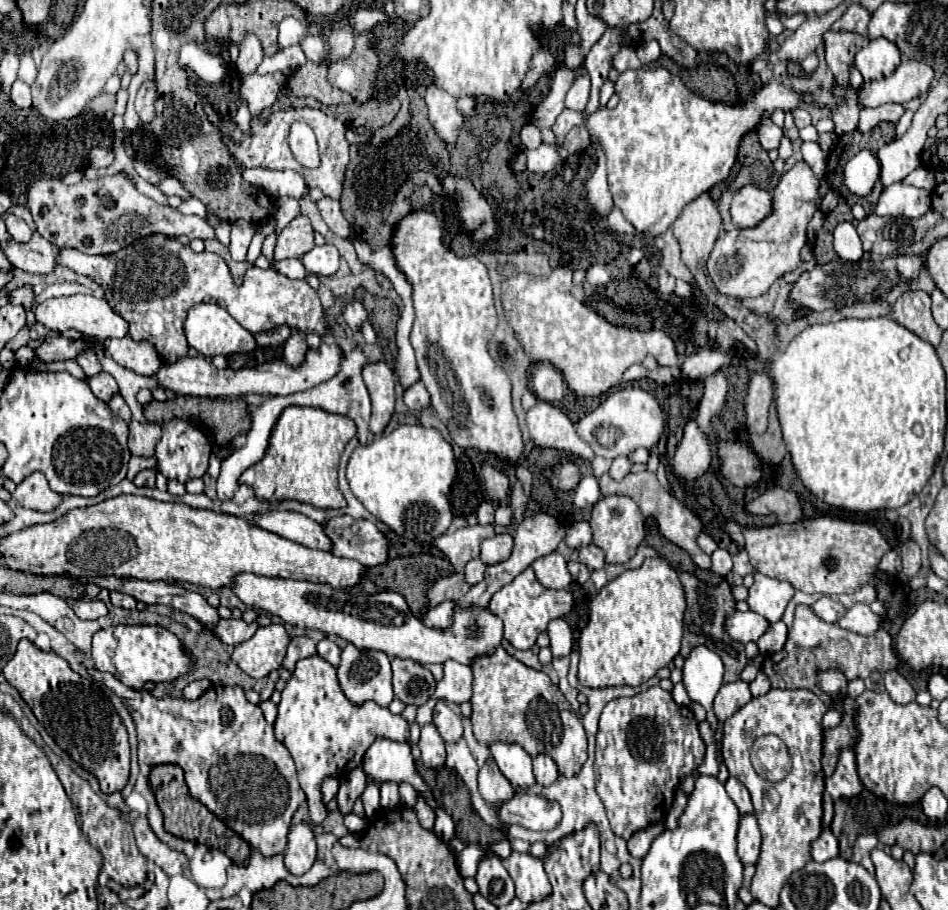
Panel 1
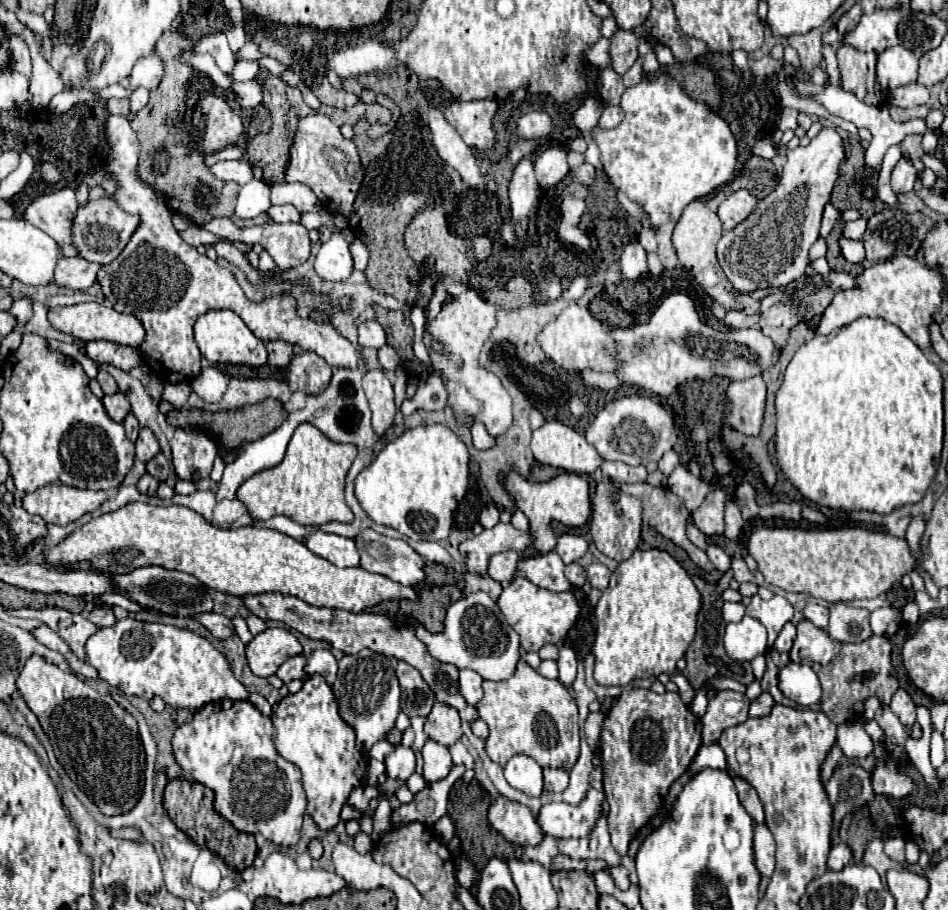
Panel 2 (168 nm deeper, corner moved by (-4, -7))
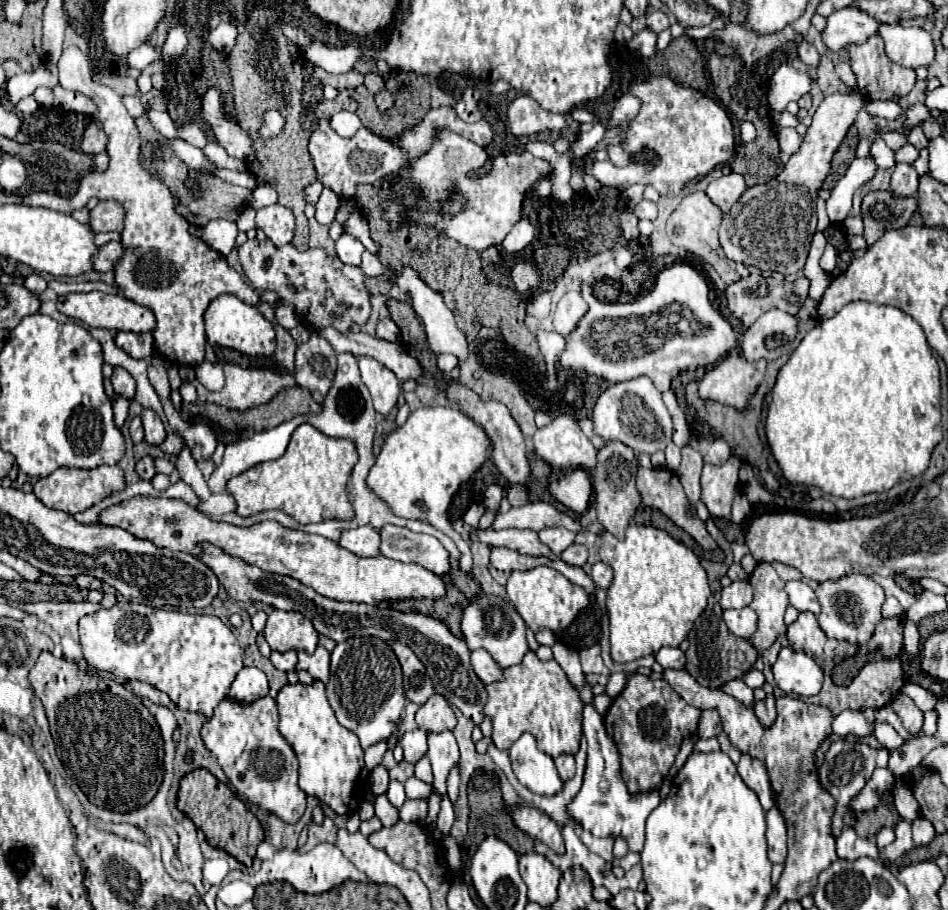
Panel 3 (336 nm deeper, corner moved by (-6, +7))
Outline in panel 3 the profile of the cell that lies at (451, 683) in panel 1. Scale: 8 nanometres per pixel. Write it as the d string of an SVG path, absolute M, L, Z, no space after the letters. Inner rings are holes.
M487 650L471 652L471 666L483 684L501 680L501 668L497 666L497 662L491 658L491 654Z

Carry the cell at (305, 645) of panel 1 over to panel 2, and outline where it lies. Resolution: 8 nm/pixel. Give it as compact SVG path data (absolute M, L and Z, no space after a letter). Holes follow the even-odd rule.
M299 654L299 656L293 656L289 660L285 660L279 670L277 670L277 678L281 678L285 684L295 680L295 678L303 678L305 672L303 672L303 666L305 666L305 656Z

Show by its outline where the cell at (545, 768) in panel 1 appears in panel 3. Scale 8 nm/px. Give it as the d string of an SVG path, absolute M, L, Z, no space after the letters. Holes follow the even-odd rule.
M561 754L555 758L555 768L561 776L561 780L569 780L575 774L575 760L571 754Z

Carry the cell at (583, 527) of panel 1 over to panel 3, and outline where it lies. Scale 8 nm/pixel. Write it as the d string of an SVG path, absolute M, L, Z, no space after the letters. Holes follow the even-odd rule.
M545 528L539 532L539 538L555 552L561 554L567 546L571 546L575 542L577 532L571 532L567 528Z

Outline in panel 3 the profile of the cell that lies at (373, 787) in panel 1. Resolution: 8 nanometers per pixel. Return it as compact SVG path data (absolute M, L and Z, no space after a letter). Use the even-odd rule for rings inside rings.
M377 766L373 772L371 772L371 792L375 796L379 794L385 794L387 792L387 786L389 786L389 774L383 766Z

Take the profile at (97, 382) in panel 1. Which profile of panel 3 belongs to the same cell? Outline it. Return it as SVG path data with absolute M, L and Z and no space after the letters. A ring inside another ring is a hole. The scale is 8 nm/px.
M115 394L115 398L113 398L113 412L115 412L115 424L121 428L123 426L123 422L127 420L127 414L129 414L129 400L125 398L125 396L119 396L119 394Z

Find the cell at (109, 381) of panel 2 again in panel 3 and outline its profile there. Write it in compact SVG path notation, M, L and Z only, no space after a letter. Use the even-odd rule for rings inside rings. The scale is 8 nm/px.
M119 366L113 368L113 374L111 374L111 382L113 382L113 388L117 394L125 396L125 398L133 398L135 394L135 380L131 378L131 374Z

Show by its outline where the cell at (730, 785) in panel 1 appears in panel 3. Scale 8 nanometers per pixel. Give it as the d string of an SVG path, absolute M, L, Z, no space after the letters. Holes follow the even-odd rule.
M743 754L739 764L737 764L737 772L743 778L743 782L759 796L759 802L761 802L763 810L765 812L771 810L775 806L775 798L773 798L773 790L771 790L765 766L759 760Z

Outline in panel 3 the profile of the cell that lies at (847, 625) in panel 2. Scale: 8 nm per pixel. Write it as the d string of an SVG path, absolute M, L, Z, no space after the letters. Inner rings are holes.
M851 574L837 582L827 580L819 584L815 594L821 604L821 614L817 616L819 626L829 638L847 640L851 644L865 644L871 638L877 622L881 620L881 604L885 600L885 594L883 588L875 584L869 576Z

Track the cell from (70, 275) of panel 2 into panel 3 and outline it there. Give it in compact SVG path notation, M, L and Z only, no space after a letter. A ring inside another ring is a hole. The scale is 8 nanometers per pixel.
M107 242L99 248L95 254L95 260L91 260L95 272L109 272L117 264L117 260L123 256L123 246L121 242Z

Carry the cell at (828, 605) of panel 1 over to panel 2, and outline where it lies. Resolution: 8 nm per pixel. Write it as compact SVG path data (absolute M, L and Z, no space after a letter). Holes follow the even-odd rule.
M809 602L809 604L805 604L805 608L803 608L803 618L809 620L809 622L813 622L817 628L823 628L823 630L825 630L825 626L827 626L827 622L829 622L829 610L827 610L825 604Z

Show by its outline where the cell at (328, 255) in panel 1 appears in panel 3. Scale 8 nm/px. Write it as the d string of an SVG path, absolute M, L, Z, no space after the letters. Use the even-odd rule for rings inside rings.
M341 234L339 240L335 240L335 254L343 264L359 266L363 250L365 250L363 244L357 238L349 236L349 234Z

